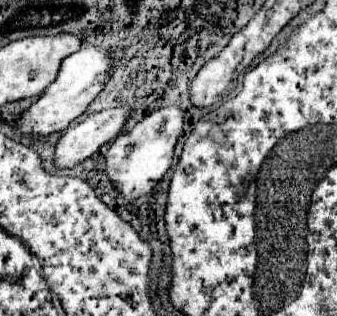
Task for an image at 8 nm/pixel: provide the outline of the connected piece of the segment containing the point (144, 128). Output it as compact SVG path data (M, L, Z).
M164 107L148 113L140 123L134 125L132 131L116 137L116 141L106 153L106 173L124 197L134 199L150 193L156 187L156 183L168 173L168 169L172 167L174 145L182 133L182 125L184 125L182 109Z

